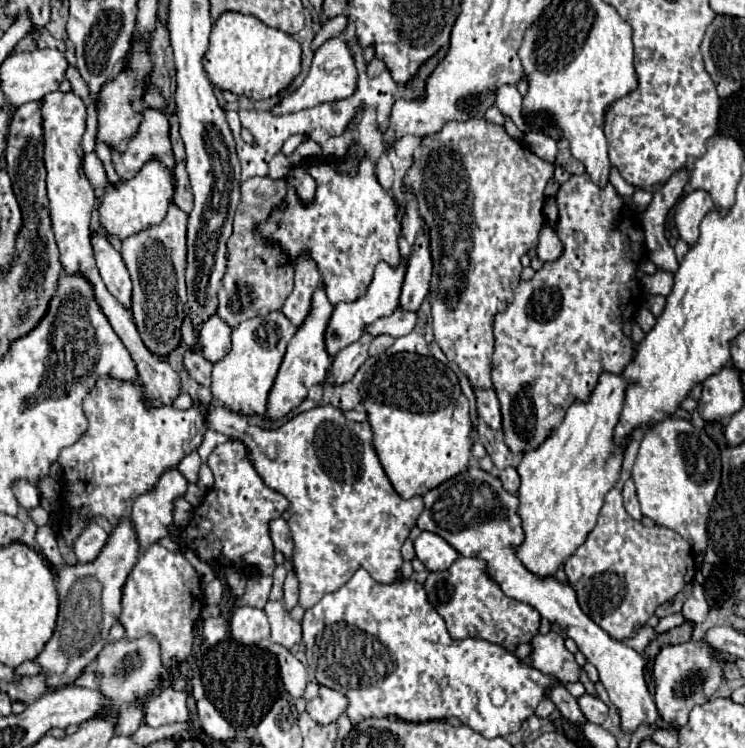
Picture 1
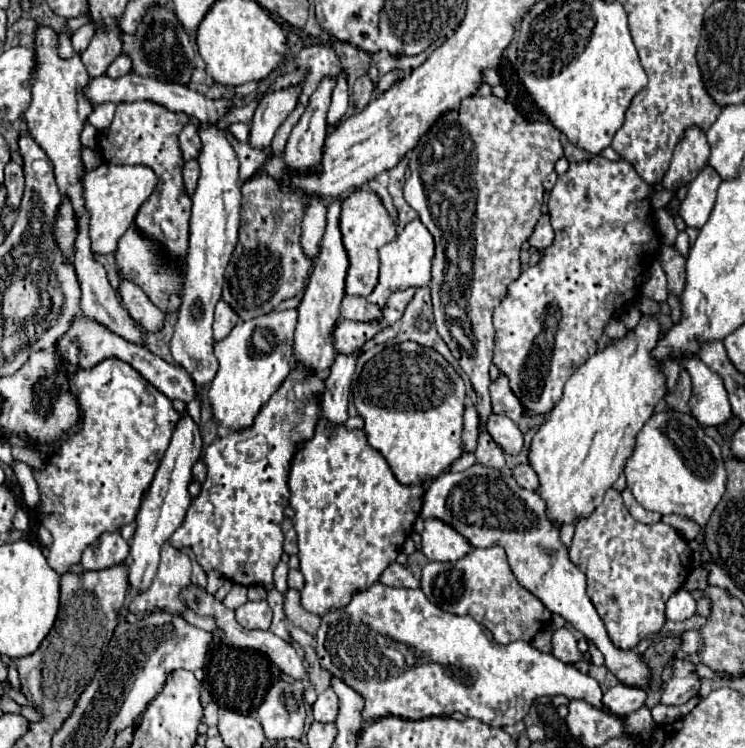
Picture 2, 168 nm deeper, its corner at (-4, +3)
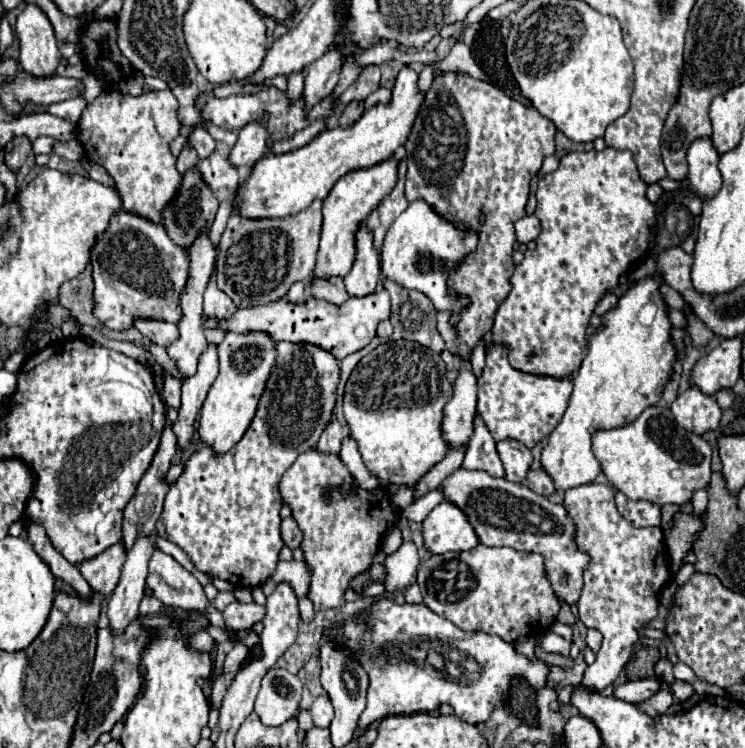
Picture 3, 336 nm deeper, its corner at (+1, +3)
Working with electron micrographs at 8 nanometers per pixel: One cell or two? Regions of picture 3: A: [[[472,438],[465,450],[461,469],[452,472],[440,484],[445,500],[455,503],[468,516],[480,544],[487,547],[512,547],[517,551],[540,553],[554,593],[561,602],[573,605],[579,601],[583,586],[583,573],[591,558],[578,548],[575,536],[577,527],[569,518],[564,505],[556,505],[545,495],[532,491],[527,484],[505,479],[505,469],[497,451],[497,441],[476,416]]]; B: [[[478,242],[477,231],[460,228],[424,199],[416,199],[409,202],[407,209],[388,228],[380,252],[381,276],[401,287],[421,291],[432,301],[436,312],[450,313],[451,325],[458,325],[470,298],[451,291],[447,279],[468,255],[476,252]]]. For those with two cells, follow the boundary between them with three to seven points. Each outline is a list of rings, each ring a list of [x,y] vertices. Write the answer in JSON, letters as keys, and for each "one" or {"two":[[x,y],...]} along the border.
{"A":{"two":[[461,469],[484,470],[492,476],[504,477]]},"B":"one"}

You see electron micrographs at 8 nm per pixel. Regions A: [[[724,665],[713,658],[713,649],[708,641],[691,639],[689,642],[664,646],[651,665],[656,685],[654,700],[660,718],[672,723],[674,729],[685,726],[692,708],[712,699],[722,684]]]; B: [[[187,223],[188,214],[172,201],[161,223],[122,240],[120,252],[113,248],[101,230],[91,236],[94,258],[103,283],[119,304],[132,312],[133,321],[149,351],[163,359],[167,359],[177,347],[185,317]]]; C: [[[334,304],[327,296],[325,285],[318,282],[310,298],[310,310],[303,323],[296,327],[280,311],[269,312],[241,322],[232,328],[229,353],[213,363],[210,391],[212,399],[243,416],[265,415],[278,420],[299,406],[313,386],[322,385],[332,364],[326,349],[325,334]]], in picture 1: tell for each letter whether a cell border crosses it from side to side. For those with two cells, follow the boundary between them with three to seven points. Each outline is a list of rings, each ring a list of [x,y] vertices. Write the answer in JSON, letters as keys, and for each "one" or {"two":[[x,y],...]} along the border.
{"A":"one","B":{"two":[[120,252],[131,281],[130,310]]},"C":{"two":[[297,327],[286,343],[281,363],[267,396],[265,415]]}}

